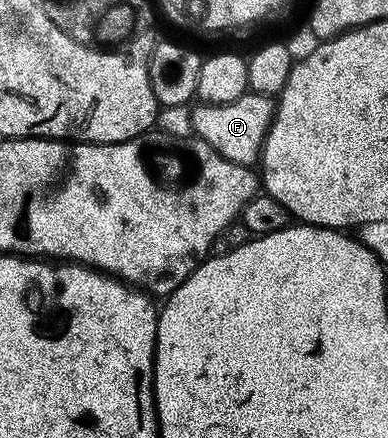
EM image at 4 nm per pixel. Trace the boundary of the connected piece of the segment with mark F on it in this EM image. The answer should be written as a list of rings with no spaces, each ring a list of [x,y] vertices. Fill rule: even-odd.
[[[245,93],[226,104],[197,102],[191,112],[192,135],[199,142],[210,145],[210,149],[214,149],[226,161],[252,167],[259,160],[260,150],[264,148],[272,124],[274,103],[267,95]]]

